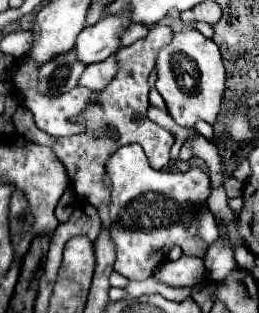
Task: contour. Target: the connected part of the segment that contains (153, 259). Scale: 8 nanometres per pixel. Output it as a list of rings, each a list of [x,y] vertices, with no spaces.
[[[139,145],[121,147],[109,157],[105,169],[111,177],[109,237],[115,245],[117,273],[125,275],[127,279],[151,277],[153,269],[165,259],[165,251],[173,245],[179,245],[185,255],[205,255],[207,247],[195,237],[195,217],[189,227],[185,227],[181,221],[185,213],[195,211],[195,207],[209,197],[209,177],[201,169],[189,169],[187,173],[155,171],[149,167]]]

